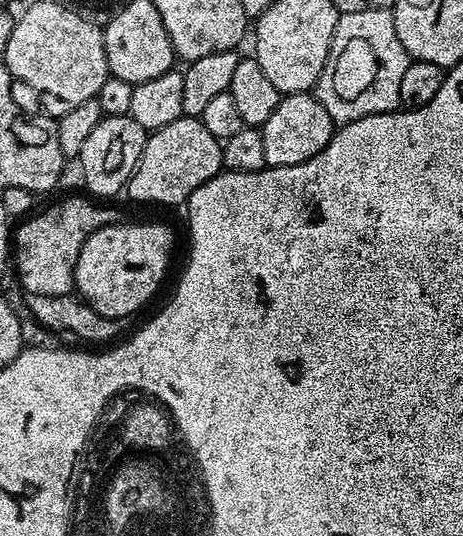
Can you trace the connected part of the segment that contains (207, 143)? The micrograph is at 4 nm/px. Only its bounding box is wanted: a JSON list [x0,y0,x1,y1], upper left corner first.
[125,117,223,205]

